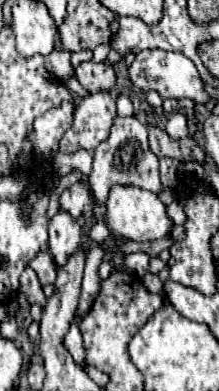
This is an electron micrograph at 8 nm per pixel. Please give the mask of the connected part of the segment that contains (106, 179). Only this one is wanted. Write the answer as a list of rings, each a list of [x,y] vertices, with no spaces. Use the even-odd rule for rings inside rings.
[[[117,117],[111,133],[105,143],[101,143],[95,149],[93,155],[93,169],[89,175],[81,179],[85,189],[89,189],[93,201],[105,203],[109,189],[113,185],[137,185],[141,189],[159,193],[161,191],[161,181],[159,181],[159,159],[157,155],[149,149],[149,139],[147,139],[147,127],[141,125],[135,117]]]

